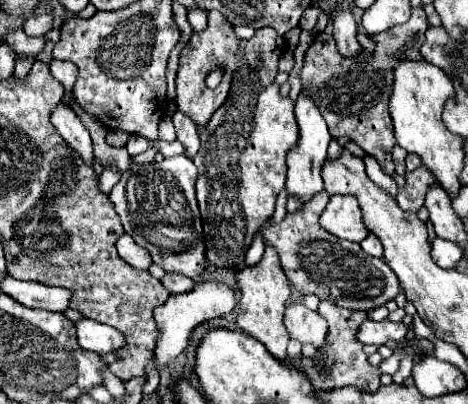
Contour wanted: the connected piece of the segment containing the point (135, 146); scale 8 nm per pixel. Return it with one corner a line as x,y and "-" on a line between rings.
131,136
129,138
129,142
127,142
127,152
129,152
129,156
133,156
133,154
141,154
141,152
145,152
145,148
149,148
149,140
145,140
145,138
141,138
141,136

